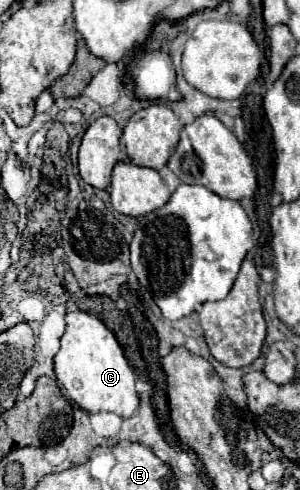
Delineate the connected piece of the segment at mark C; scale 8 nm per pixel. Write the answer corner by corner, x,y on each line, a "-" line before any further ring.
76,311
66,315
66,333
62,335
62,345
60,351
54,357
54,371
60,381
60,385
66,389
66,397
72,399
76,405
80,405
88,413
98,413
98,411
110,411
120,417
132,417
134,411
138,409
138,393
136,393
136,375
128,359
124,357
124,351
114,337
114,333
94,315
86,311

